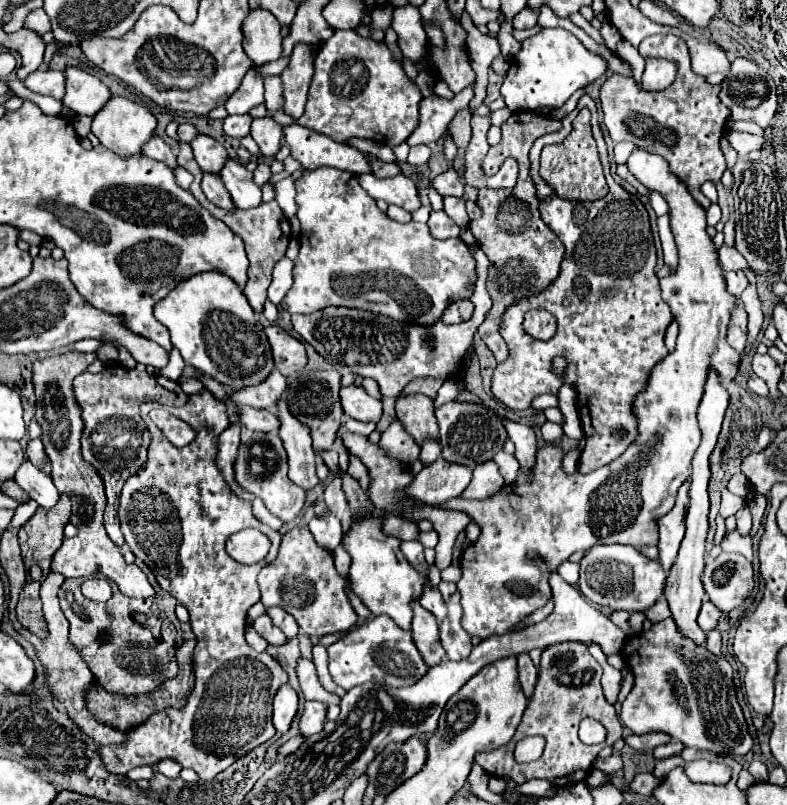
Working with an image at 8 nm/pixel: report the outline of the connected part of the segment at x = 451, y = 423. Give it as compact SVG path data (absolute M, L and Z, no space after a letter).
M451 401L451 403L445 403L439 409L435 409L435 417L439 423L441 455L451 463L467 465L473 469L475 465L493 459L493 455L503 449L503 443L507 439L501 419L483 405Z

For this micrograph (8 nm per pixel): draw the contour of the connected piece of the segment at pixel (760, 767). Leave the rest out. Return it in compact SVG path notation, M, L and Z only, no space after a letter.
M753 759L753 761L751 761L749 771L751 771L751 775L753 775L757 781L767 781L767 779L769 779L769 769L767 769L767 765L765 765L763 761L759 761L759 759Z

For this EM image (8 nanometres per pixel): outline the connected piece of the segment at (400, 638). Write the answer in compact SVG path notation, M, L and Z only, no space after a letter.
M385 615L373 617L361 627L351 629L339 641L329 645L327 653L329 653L329 673L333 681L345 691L367 681L391 687L409 687L415 685L429 671L429 665L423 661L419 649L415 647L411 631L401 629L391 617Z

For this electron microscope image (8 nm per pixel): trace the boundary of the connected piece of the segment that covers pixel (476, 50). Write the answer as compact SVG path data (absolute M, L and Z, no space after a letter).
M464 11L461 15L461 23L467 31L467 49L469 49L469 59L471 67L477 73L475 81L475 97L469 103L469 110L472 113L483 103L485 99L485 89L487 89L487 73L491 61L499 55L499 43L495 37L483 35L471 21L471 17Z

